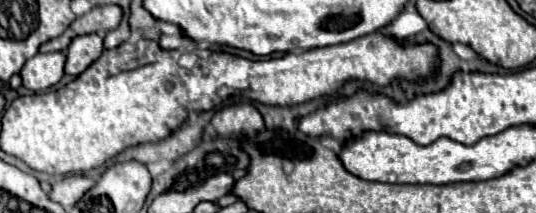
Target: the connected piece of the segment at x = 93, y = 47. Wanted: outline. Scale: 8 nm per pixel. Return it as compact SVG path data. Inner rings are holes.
M85 34L75 36L73 42L67 48L67 62L65 62L65 74L79 76L85 72L85 68L99 58L103 52L103 38L99 34Z

